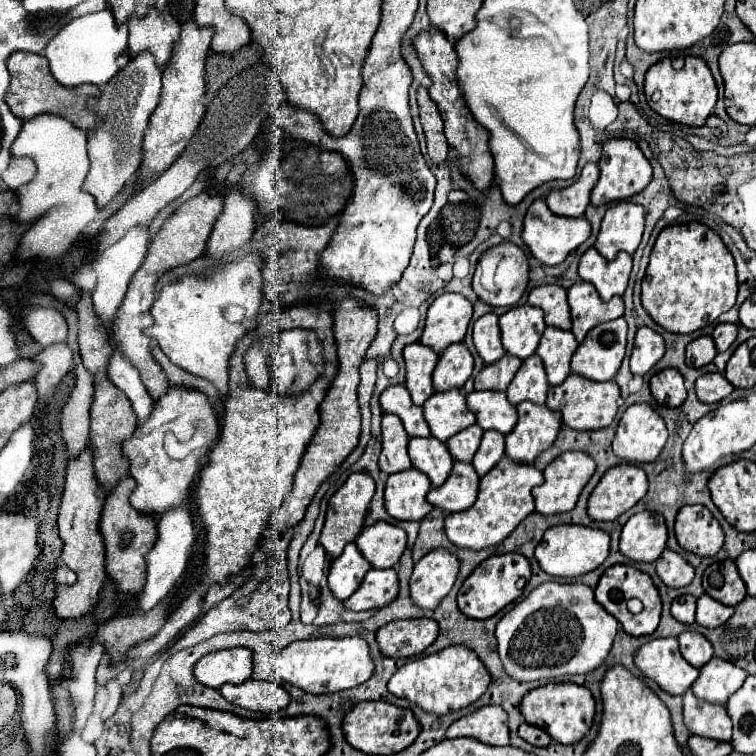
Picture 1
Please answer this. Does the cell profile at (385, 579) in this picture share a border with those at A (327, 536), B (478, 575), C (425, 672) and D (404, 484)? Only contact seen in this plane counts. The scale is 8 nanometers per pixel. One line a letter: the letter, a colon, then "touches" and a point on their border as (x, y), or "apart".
A: apart
B: apart
C: apart
D: apart

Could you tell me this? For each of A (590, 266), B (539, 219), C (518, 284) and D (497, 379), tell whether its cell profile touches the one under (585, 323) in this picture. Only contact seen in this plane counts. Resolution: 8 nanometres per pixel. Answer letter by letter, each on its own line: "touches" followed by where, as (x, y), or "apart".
A: touches (597, 292)
B: apart
C: apart
D: apart

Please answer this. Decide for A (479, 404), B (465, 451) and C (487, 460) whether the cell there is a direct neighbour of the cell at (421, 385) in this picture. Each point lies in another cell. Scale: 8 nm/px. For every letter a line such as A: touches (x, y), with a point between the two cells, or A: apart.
A: apart
B: apart
C: apart

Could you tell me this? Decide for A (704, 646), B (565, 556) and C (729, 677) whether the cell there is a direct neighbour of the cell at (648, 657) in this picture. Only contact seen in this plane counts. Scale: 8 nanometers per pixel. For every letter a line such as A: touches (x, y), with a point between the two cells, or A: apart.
A: touches (684, 657)
B: apart
C: touches (695, 680)

